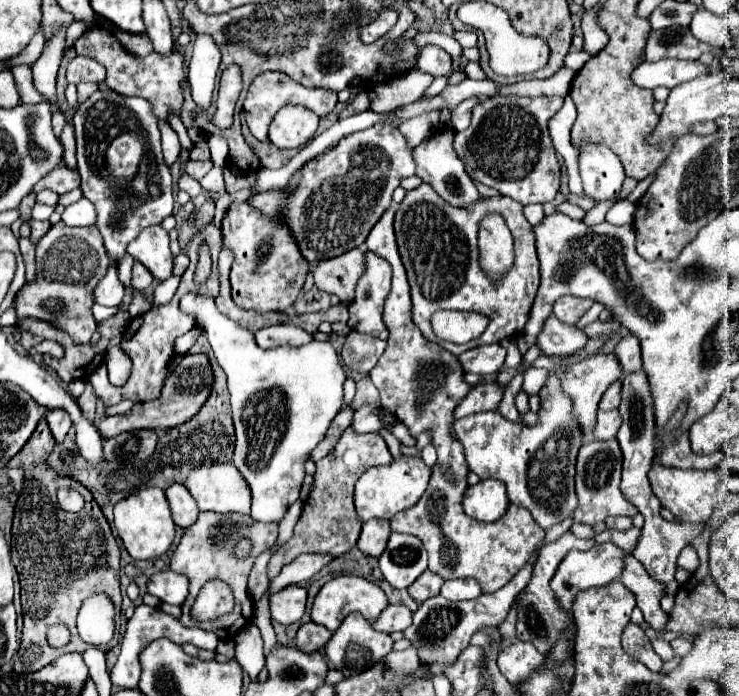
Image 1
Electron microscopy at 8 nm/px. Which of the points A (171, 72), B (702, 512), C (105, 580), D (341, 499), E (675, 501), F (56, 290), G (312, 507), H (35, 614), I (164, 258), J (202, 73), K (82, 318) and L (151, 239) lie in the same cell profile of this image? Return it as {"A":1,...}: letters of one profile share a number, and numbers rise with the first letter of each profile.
{"A":1,"B":2,"C":3,"D":4,"E":2,"F":5,"G":4,"H":3,"I":6,"J":7,"K":5,"L":6}

